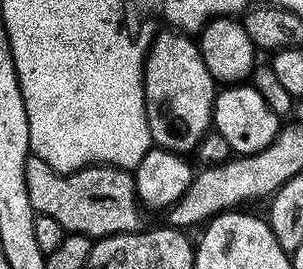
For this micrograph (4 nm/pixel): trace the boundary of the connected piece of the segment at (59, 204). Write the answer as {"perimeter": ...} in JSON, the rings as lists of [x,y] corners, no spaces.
{"perimeter":[[[33,155],[26,161],[26,182],[28,183],[28,199],[32,199],[32,207],[37,216],[55,221],[67,234],[86,236],[91,239],[115,237],[121,233],[136,233],[143,228],[142,213],[144,206],[137,193],[137,183],[133,172],[113,167],[91,167],[81,169],[78,173],[58,173],[44,159]]]}

